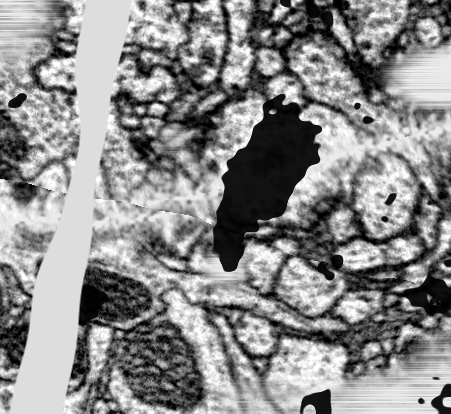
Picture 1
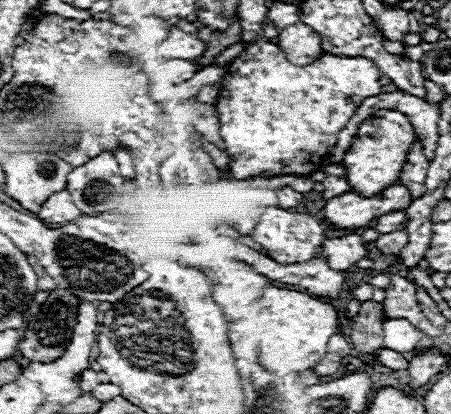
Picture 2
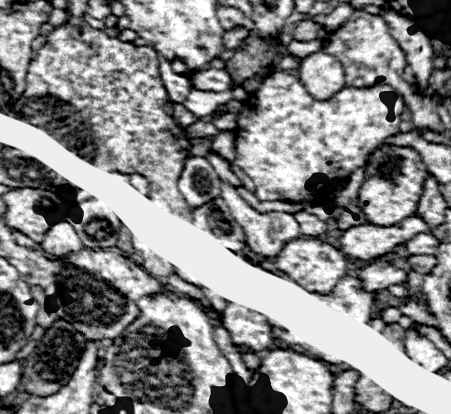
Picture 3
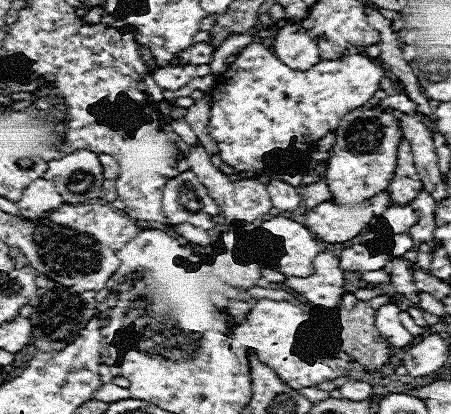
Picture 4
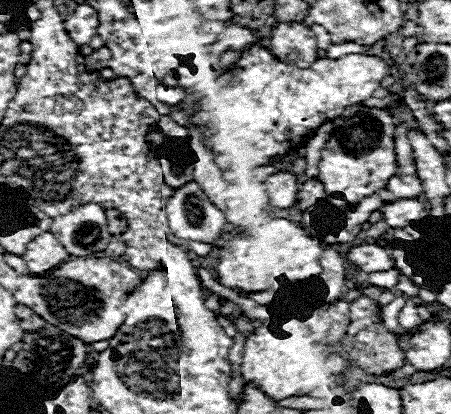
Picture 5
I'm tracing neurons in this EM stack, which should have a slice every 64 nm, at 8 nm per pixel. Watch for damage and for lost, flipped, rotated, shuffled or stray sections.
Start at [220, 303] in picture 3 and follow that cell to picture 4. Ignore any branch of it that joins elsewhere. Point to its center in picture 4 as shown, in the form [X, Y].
[198, 237]

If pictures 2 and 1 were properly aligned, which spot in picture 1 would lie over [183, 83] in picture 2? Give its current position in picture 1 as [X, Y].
[167, 124]

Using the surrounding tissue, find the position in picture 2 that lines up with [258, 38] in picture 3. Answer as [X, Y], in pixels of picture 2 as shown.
[240, 5]

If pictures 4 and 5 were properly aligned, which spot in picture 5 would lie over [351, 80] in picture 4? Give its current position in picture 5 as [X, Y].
[348, 78]

